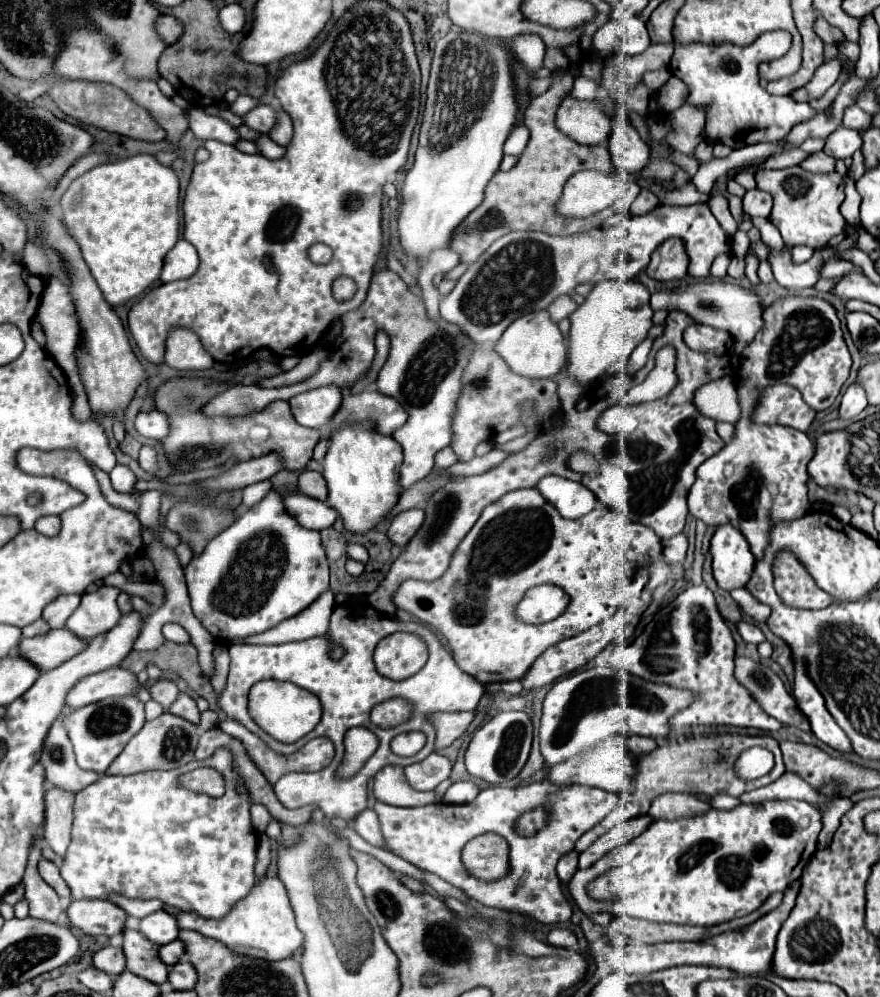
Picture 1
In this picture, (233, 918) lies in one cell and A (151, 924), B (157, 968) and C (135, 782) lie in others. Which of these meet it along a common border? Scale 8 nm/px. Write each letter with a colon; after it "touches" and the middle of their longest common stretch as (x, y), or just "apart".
A: touches (174, 917)
B: apart
C: touches (211, 918)

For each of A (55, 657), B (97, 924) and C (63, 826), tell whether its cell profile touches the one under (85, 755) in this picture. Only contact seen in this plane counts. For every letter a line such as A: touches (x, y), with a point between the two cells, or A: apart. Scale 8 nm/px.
A: apart
B: apart
C: apart

